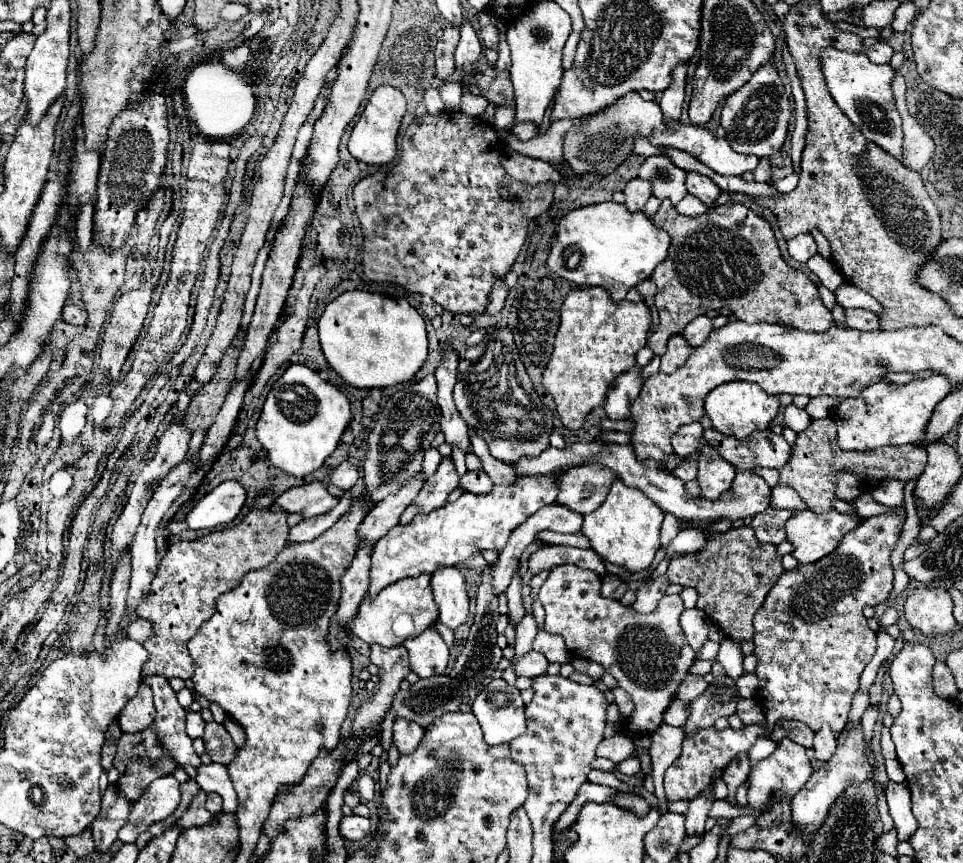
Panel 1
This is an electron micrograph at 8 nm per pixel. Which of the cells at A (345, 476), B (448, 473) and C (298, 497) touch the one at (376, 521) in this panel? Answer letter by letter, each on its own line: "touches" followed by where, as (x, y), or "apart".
A: apart
B: touches (411, 502)
C: apart

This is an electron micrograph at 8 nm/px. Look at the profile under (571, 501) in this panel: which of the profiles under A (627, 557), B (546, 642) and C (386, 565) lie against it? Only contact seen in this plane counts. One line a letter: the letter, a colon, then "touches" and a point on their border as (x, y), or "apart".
A: touches (603, 498)
B: apart
C: touches (556, 488)

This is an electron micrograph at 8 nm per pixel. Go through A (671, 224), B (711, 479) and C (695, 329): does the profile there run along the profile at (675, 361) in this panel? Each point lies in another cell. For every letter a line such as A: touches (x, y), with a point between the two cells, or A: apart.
A: touches (668, 341)
B: apart
C: touches (686, 341)

